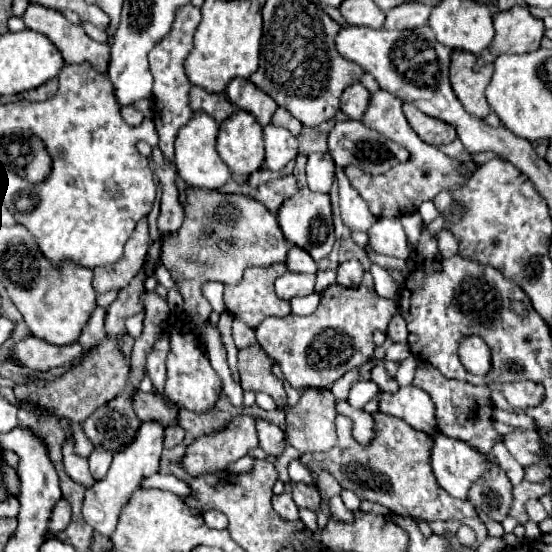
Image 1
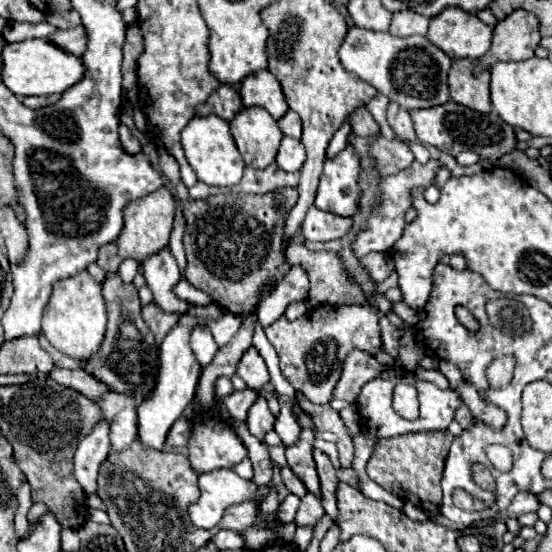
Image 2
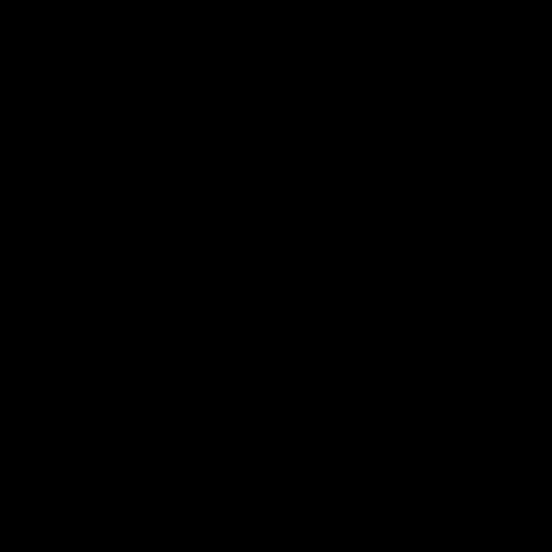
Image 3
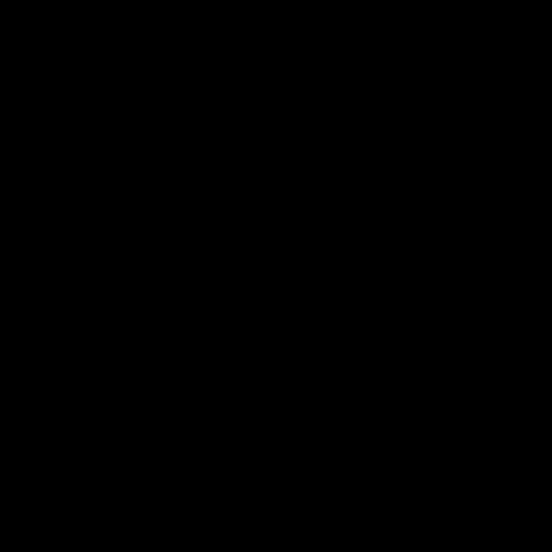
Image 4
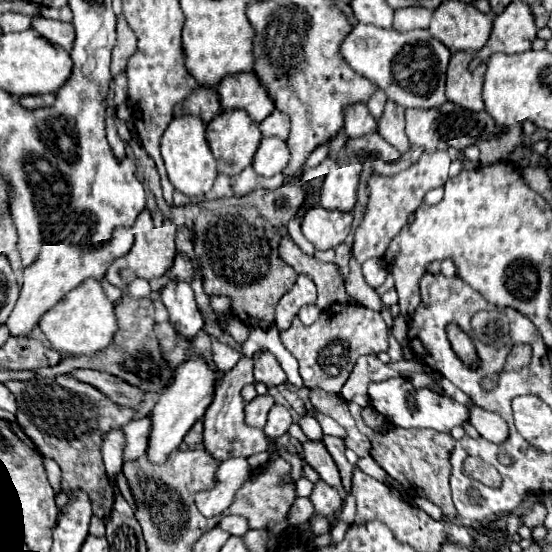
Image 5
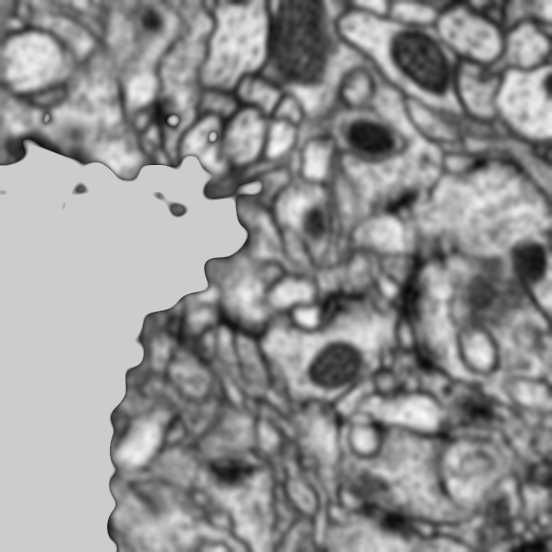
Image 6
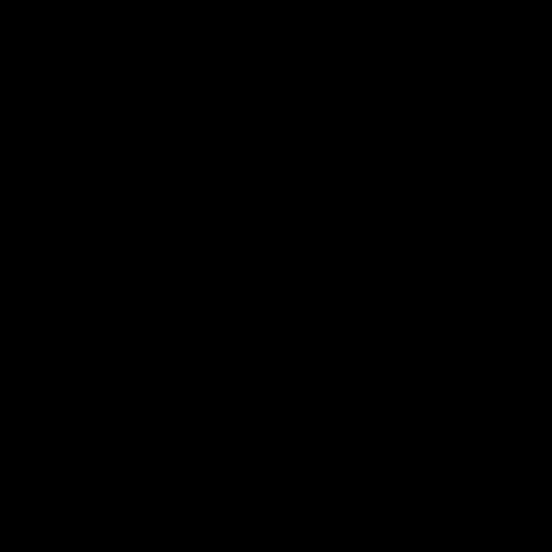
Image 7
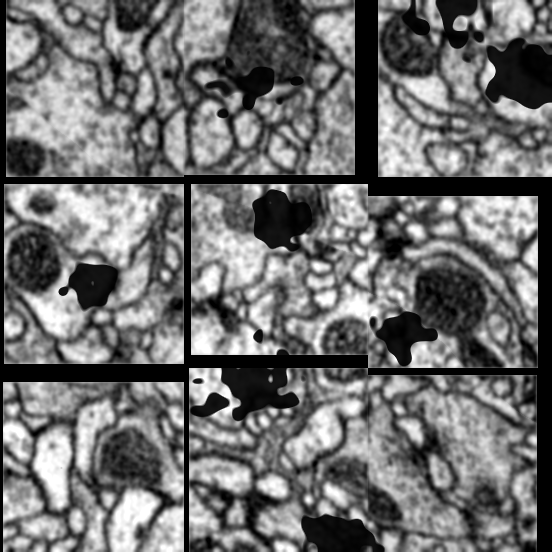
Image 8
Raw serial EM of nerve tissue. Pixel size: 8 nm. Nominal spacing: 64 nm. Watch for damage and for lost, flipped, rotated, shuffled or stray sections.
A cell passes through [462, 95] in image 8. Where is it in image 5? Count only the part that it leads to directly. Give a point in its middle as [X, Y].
[466, 88]

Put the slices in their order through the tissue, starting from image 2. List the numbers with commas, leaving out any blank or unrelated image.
2, 5, 6, 1, 8

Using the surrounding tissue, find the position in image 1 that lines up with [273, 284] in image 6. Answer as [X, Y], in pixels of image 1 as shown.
[274, 279]

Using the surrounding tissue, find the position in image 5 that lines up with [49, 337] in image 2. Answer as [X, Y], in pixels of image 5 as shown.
[51, 338]

